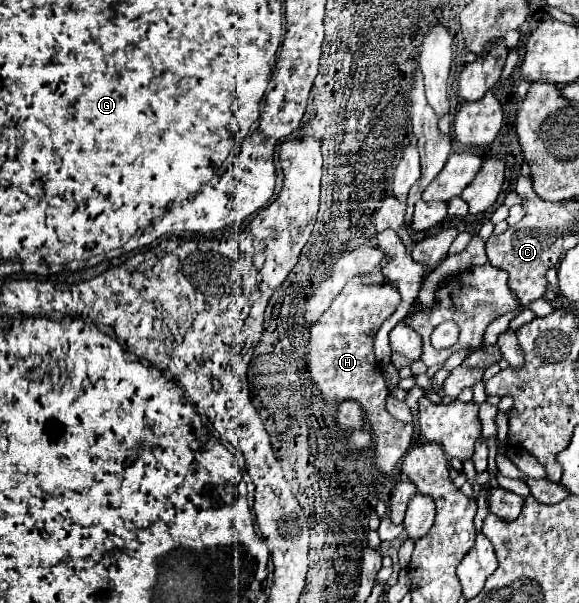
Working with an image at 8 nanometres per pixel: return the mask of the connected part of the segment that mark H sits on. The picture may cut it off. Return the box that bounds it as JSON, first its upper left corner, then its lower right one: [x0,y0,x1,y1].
[307,279,413,475]

